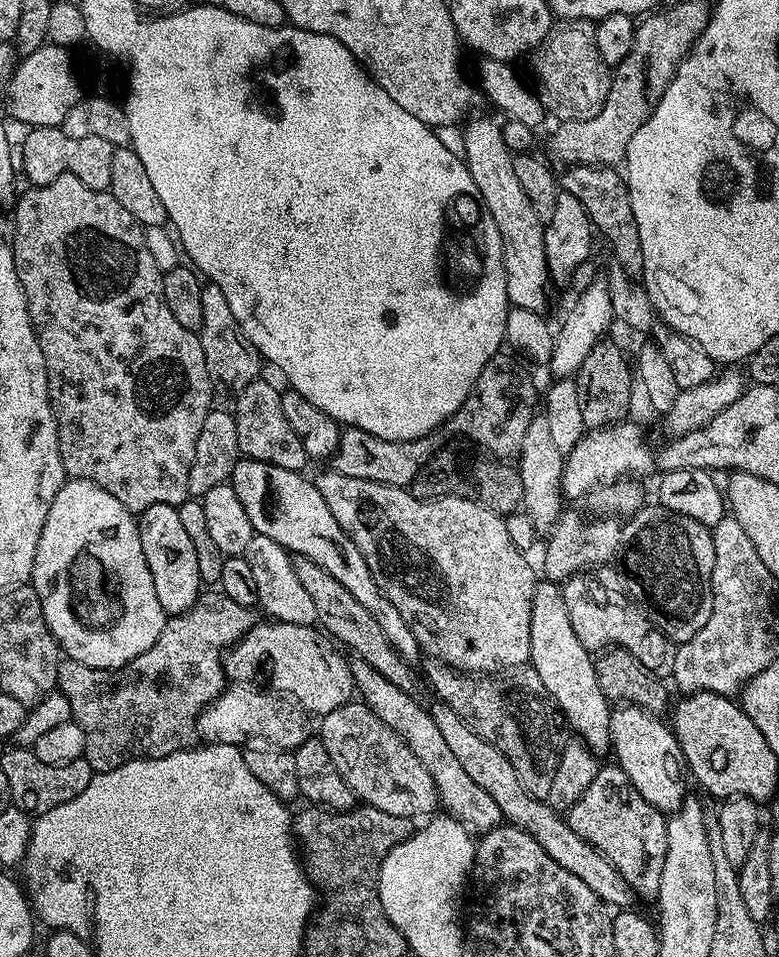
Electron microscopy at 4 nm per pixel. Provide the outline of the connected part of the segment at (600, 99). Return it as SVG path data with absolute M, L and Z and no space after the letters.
M569 20L553 23L552 29L542 38L542 42L534 50L536 56L536 84L534 91L539 96L545 113L549 117L557 116L557 121L585 120L594 118L598 110L606 102L608 88L612 84L609 65L602 62L596 45L596 29L591 20Z

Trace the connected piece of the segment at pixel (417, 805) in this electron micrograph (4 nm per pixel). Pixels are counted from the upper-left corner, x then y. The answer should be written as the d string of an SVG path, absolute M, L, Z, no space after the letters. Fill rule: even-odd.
M349 702L338 706L330 710L330 714L323 716L319 724L318 738L326 746L326 754L330 754L334 766L338 766L338 774L342 774L346 786L350 786L357 801L363 802L367 807L386 810L386 814L398 814L398 818L411 821L415 821L416 816L431 817L437 811L436 787L426 766L418 762L414 750L410 750L410 746L406 746L406 742L402 742L402 738L394 734L394 730L390 730L390 726L386 726L386 722L382 722L382 718L378 718L378 714L371 712L363 702Z

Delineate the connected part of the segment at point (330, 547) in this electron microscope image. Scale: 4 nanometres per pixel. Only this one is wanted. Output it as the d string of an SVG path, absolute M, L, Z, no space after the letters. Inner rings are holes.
M241 458L232 467L230 483L234 494L238 494L238 502L242 502L246 509L246 518L250 518L250 526L255 535L270 538L290 554L308 557L322 566L373 615L374 622L381 627L382 634L389 639L403 661L413 668L417 667L422 649L413 632L406 626L397 607L382 594L381 588L374 582L361 551L335 521L334 514L323 501L315 483L303 476L303 473L286 470L282 466Z

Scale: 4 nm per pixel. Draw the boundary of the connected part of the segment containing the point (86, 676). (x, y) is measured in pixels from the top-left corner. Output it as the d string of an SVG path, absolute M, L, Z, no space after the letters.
M204 590L201 591L200 597L197 598L190 610L165 619L162 634L158 634L158 642L154 642L154 646L150 646L150 650L146 650L146 654L138 654L138 658L126 662L120 668L91 668L85 664L79 664L77 660L61 659L56 683L59 692L69 700L70 710L72 711L71 719L75 720L78 726L82 726L82 734L86 734L86 750L84 751L83 759L90 762L93 773L109 772L131 760L142 760L153 756L169 756L175 752L182 752L185 748L193 747L198 740L198 721L204 705L211 704L213 700L217 700L226 687L226 679L224 680L225 665L222 663L222 653L239 644L241 638L258 623L256 614L258 614L256 608L238 606L238 602L233 602L231 598L226 598L226 594L222 591Z

